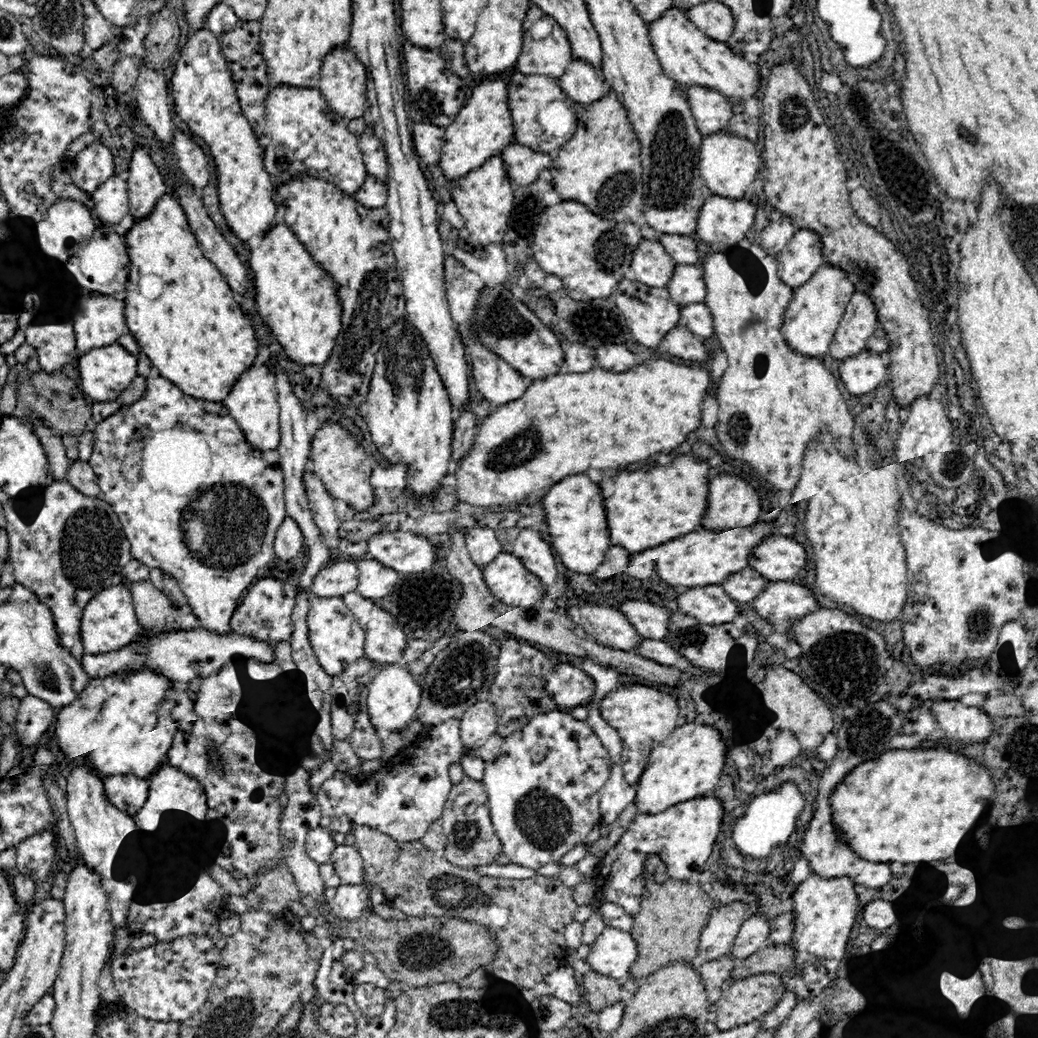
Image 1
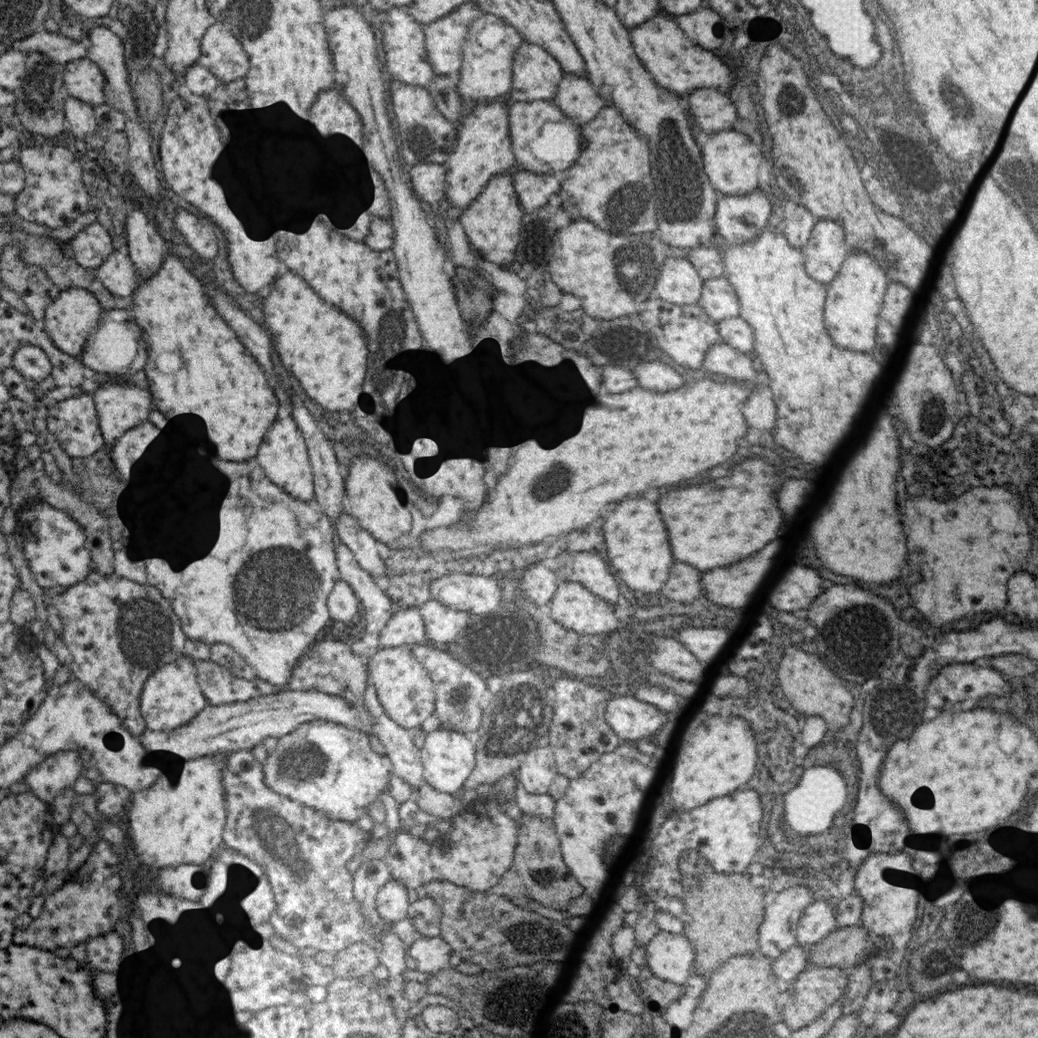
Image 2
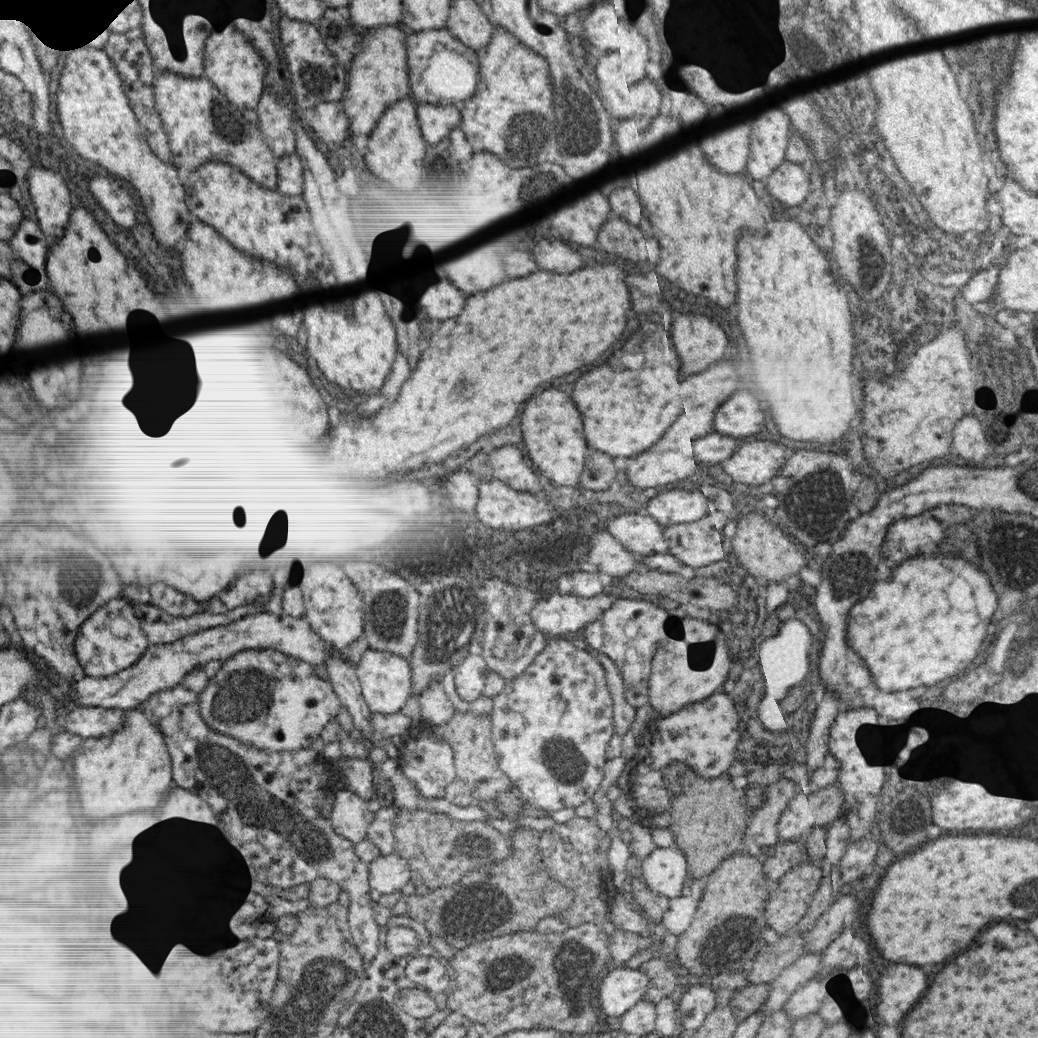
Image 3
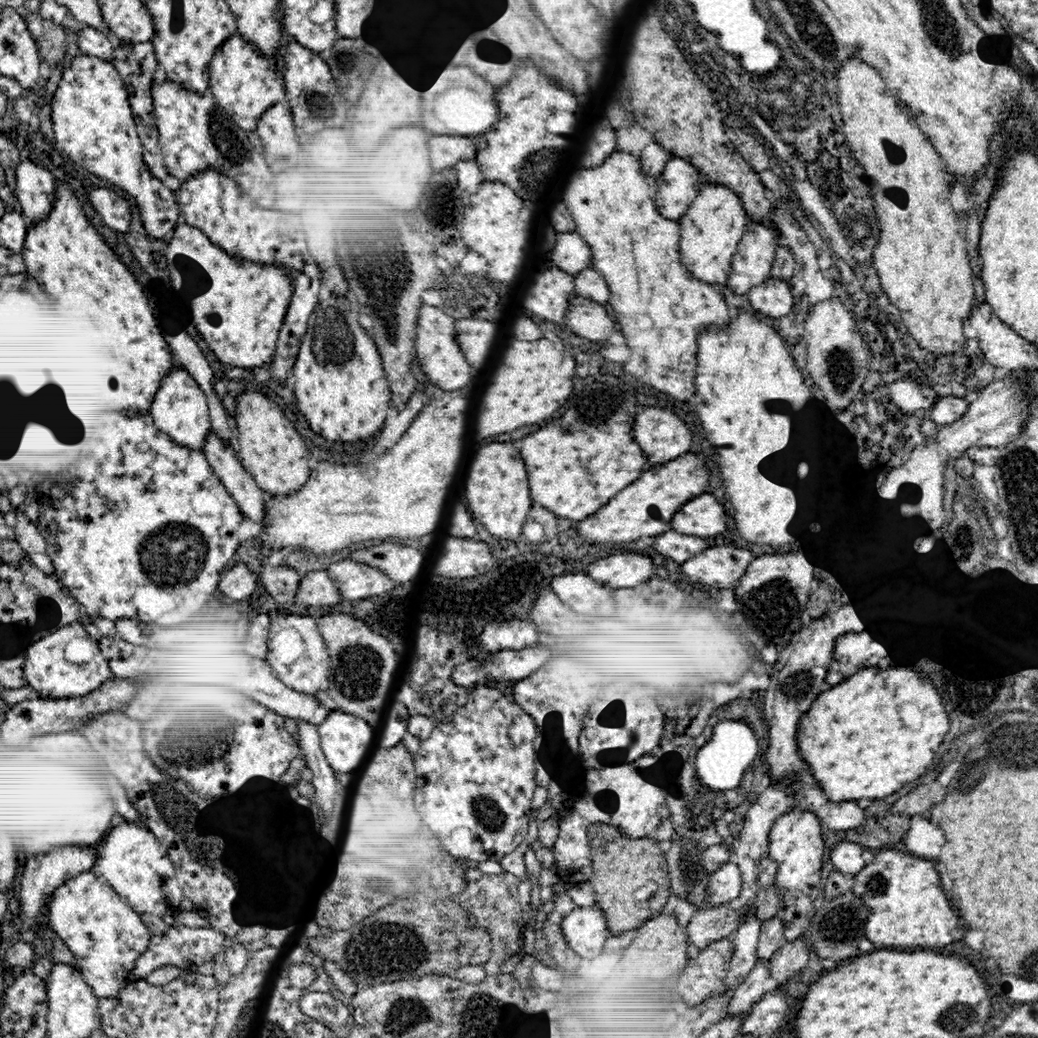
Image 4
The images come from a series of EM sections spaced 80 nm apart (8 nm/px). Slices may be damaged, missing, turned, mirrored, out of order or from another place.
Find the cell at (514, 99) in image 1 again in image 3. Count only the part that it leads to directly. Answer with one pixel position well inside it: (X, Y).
(420, 46)

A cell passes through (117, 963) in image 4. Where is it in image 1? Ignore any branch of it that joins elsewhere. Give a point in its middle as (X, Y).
(109, 841)

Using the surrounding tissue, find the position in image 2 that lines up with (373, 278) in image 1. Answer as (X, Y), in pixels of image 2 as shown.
(388, 322)

